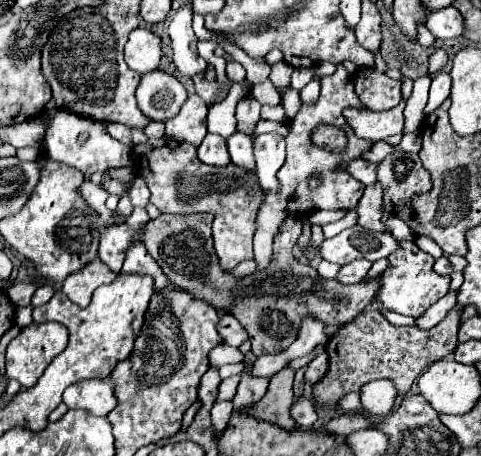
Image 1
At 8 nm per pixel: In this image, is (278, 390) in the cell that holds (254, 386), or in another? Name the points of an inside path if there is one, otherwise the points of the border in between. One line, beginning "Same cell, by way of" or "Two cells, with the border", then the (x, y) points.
Two cells, with the border (242, 412), (243, 409), (250, 407), (251, 403), (258, 403), (266, 395), (269, 386), (269, 379)

